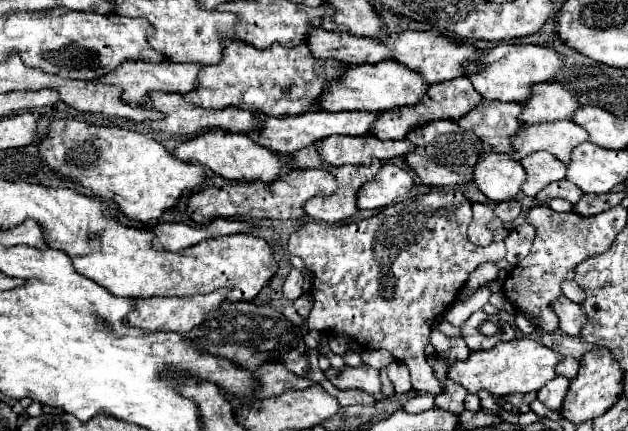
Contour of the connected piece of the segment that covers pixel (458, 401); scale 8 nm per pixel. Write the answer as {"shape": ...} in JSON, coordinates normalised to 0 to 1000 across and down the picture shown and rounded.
{"shape":[[[710,875],[707,912],[693,921],[693,942],[704,944],[723,963],[732,963],[739,954],[739,921],[742,921],[742,903],[732,889]]]}

